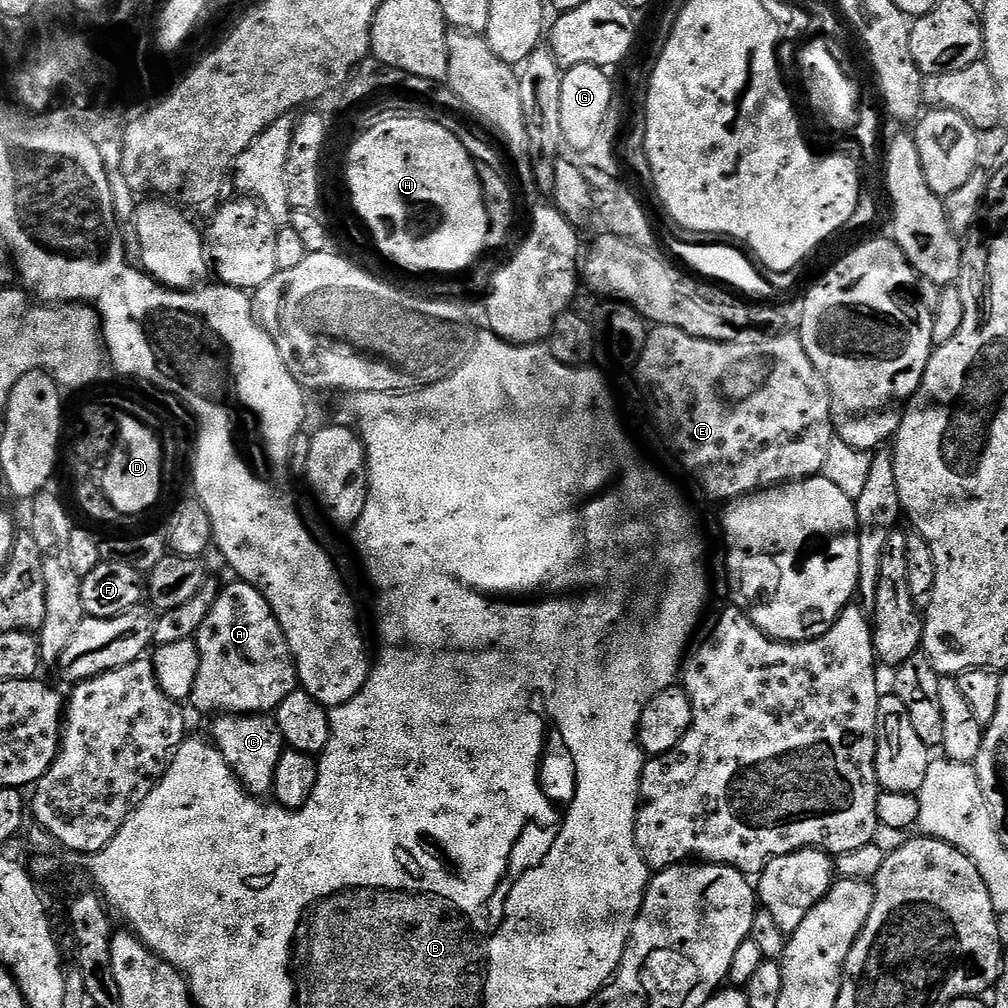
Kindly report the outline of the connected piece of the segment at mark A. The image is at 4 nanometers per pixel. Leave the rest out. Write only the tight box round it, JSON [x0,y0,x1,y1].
[190,582,297,718]

